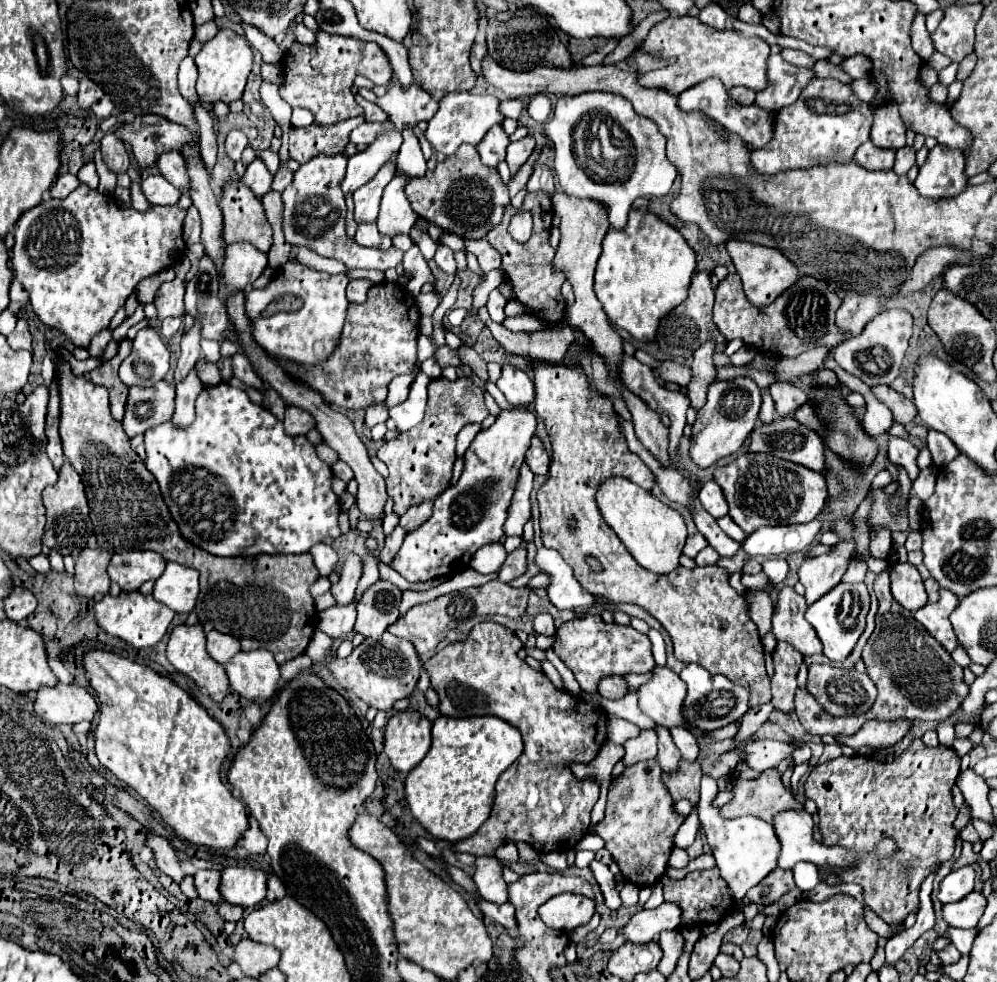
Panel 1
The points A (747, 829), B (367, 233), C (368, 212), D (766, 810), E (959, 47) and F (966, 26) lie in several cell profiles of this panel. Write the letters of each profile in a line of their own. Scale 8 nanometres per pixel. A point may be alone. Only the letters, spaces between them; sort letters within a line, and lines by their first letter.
A
B
C
D
E F

